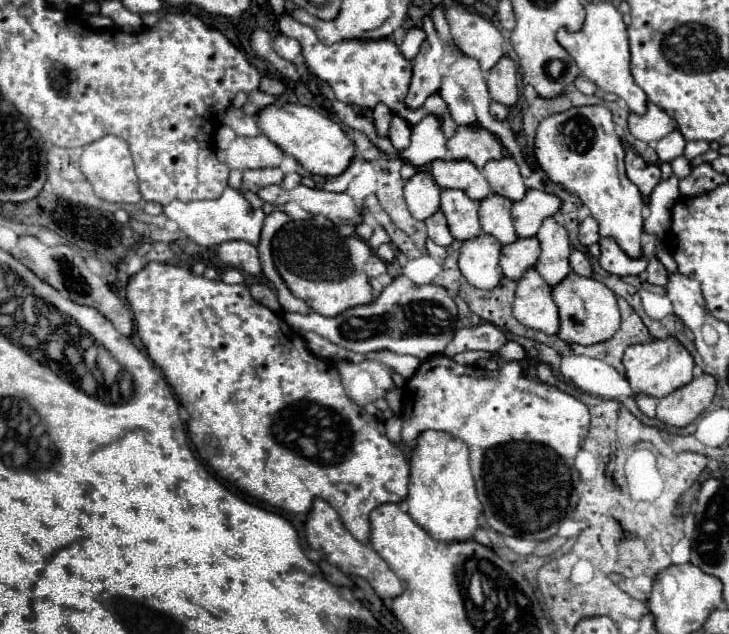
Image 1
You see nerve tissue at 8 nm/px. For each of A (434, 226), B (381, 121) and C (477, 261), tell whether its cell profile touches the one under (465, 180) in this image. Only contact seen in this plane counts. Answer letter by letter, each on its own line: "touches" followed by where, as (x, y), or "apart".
A: apart
B: apart
C: apart

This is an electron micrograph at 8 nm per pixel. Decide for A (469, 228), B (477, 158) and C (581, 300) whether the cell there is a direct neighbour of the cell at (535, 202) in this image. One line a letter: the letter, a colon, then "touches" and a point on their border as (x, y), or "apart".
A: apart
B: apart
C: apart

